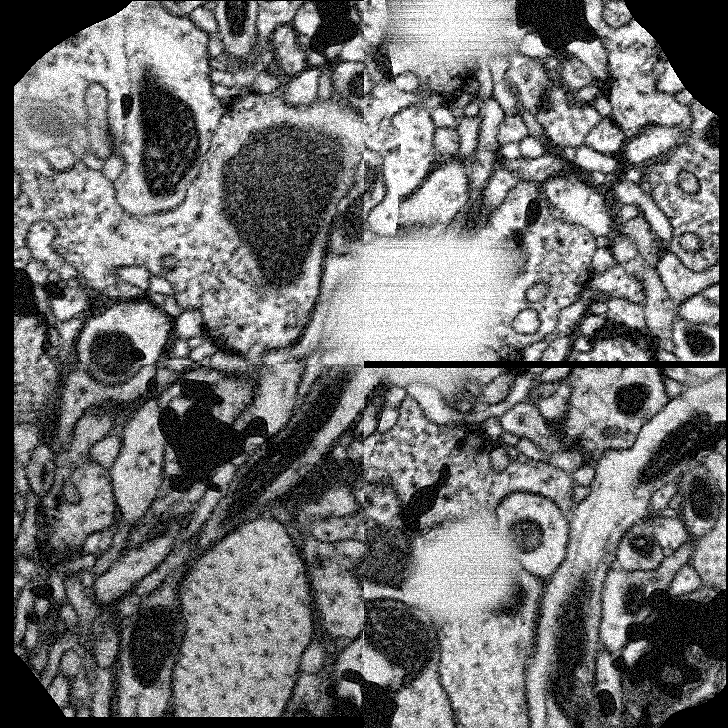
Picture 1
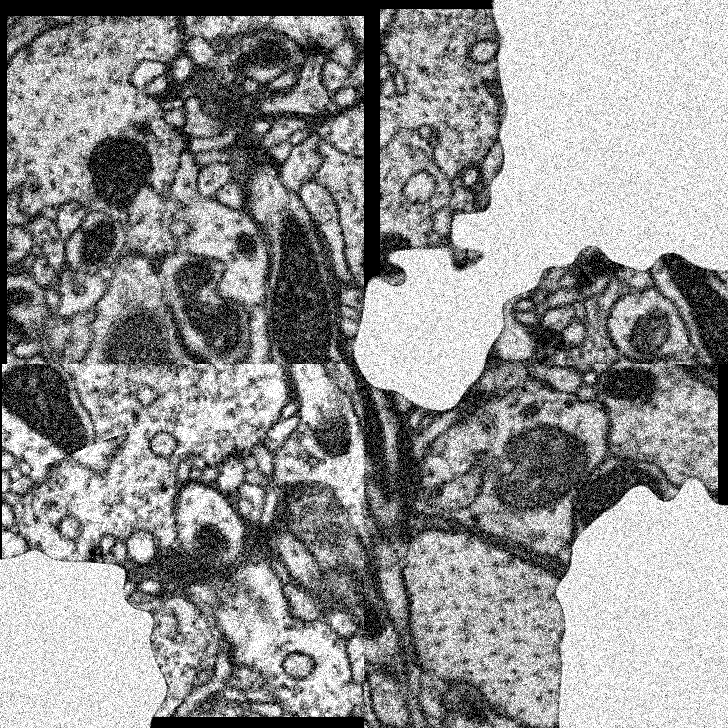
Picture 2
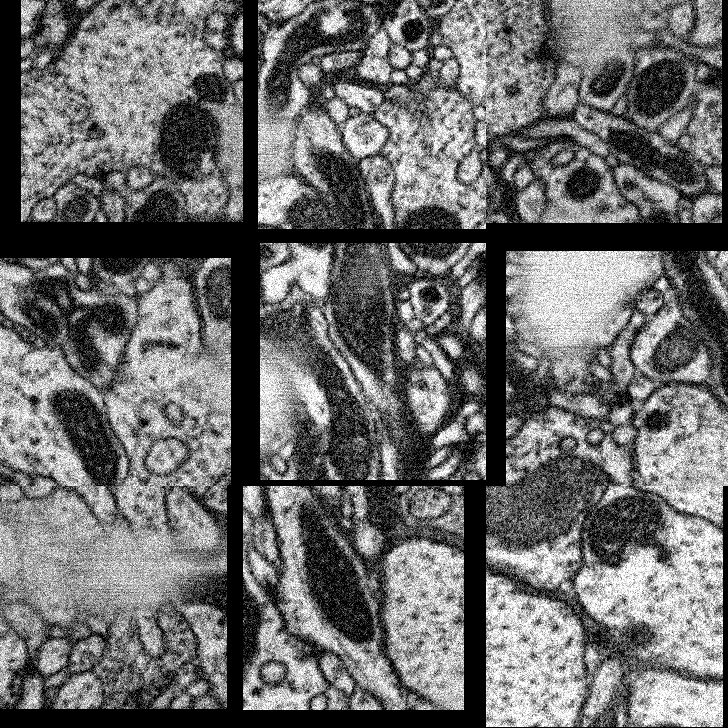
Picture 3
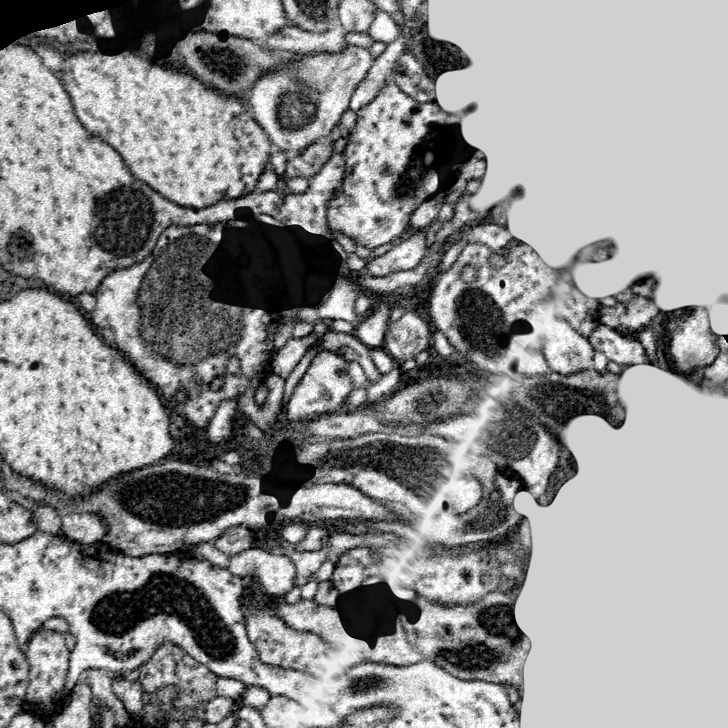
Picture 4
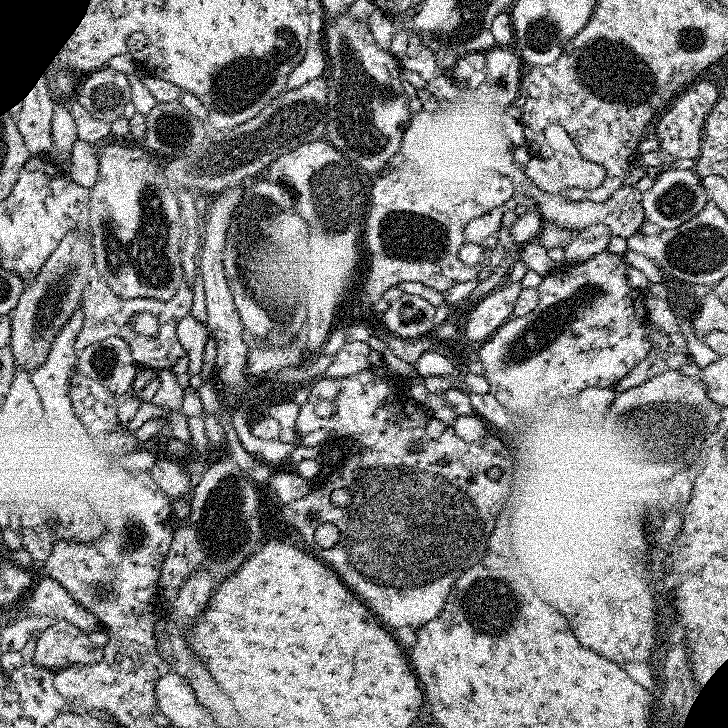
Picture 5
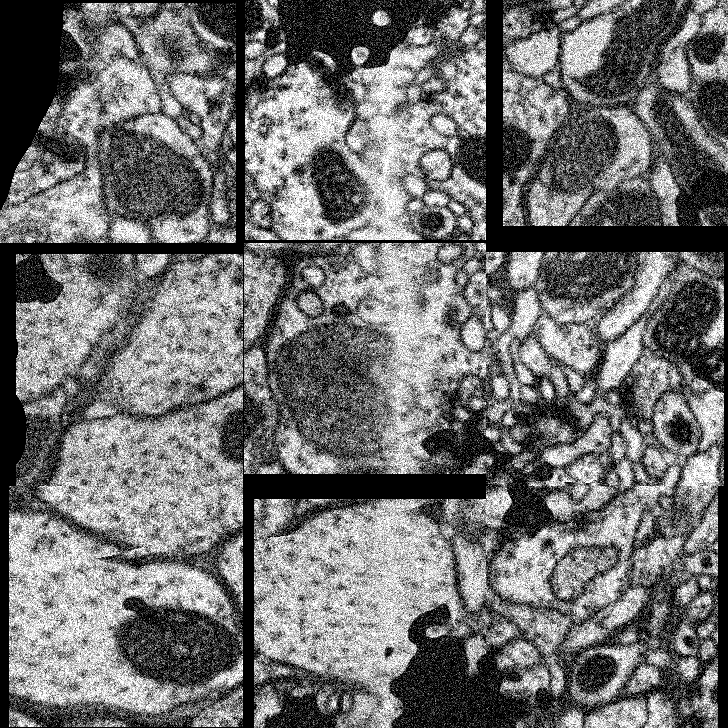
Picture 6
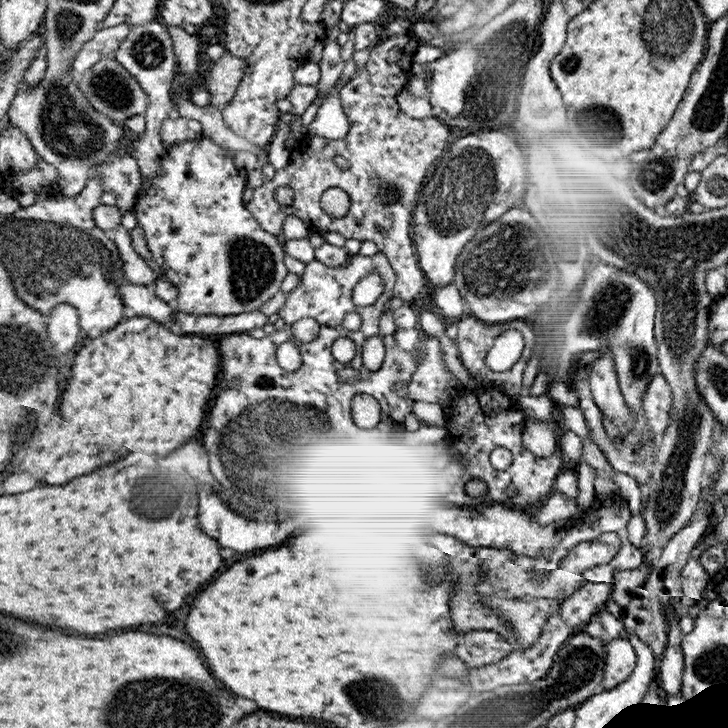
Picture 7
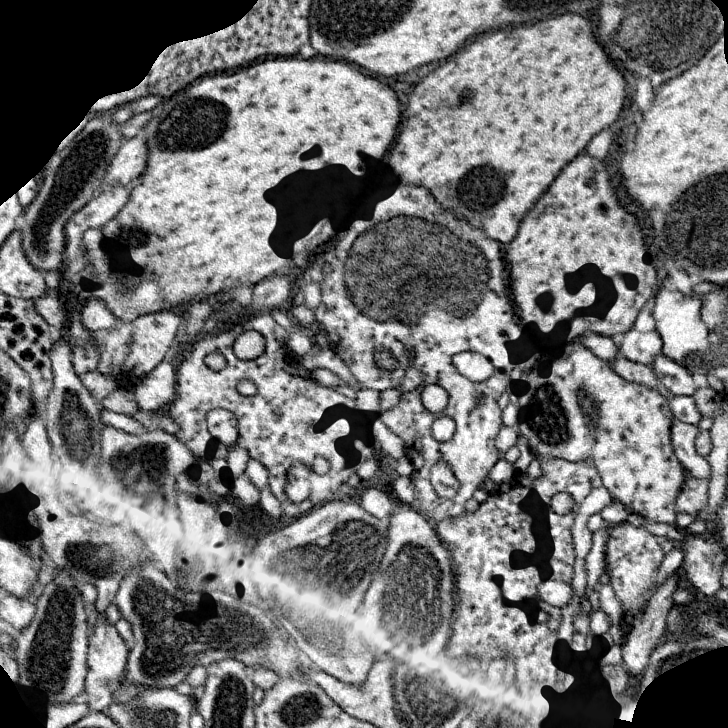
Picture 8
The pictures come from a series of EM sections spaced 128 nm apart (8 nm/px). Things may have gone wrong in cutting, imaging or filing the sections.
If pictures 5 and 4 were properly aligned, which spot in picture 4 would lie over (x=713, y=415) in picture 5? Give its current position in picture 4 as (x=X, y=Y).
(x=327, y=24)

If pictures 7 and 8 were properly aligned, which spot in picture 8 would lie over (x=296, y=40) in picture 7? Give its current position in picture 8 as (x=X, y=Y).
(x=634, y=641)

